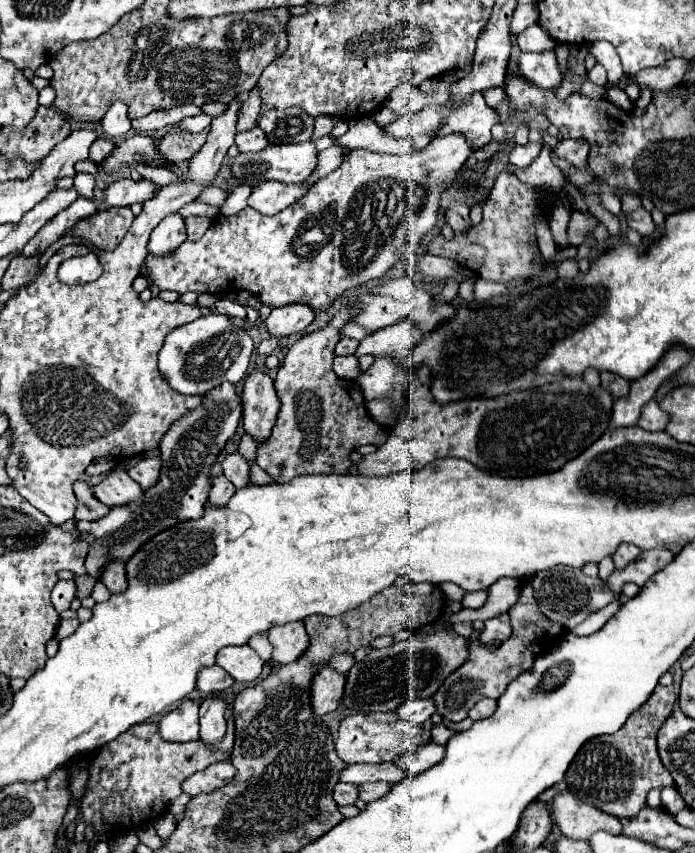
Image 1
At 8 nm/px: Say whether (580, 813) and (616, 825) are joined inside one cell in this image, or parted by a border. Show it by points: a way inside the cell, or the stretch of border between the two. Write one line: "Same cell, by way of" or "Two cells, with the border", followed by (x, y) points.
Same cell, by way of (598, 819)

